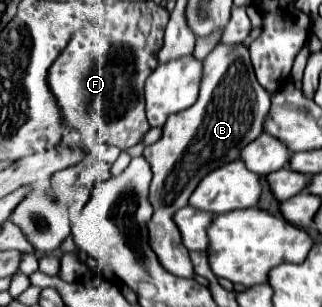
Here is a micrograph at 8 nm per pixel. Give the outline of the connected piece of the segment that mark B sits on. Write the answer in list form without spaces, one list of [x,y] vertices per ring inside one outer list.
[[[217,43],[217,47],[205,57],[197,103],[171,115],[163,127],[163,137],[157,143],[145,147],[143,157],[153,169],[149,199],[155,209],[147,225],[149,239],[161,265],[169,273],[187,279],[195,277],[189,253],[183,247],[179,229],[171,219],[173,213],[187,205],[189,195],[209,171],[229,163],[231,159],[239,159],[241,149],[263,133],[263,119],[269,107],[271,95],[255,79],[247,45]]]

